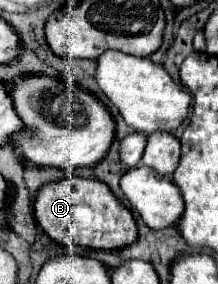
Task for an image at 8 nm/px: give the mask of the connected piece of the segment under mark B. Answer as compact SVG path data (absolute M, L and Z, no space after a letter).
M67 177L39 187L33 201L33 215L43 231L57 243L75 243L89 249L123 249L137 239L137 225L111 189L97 179Z

